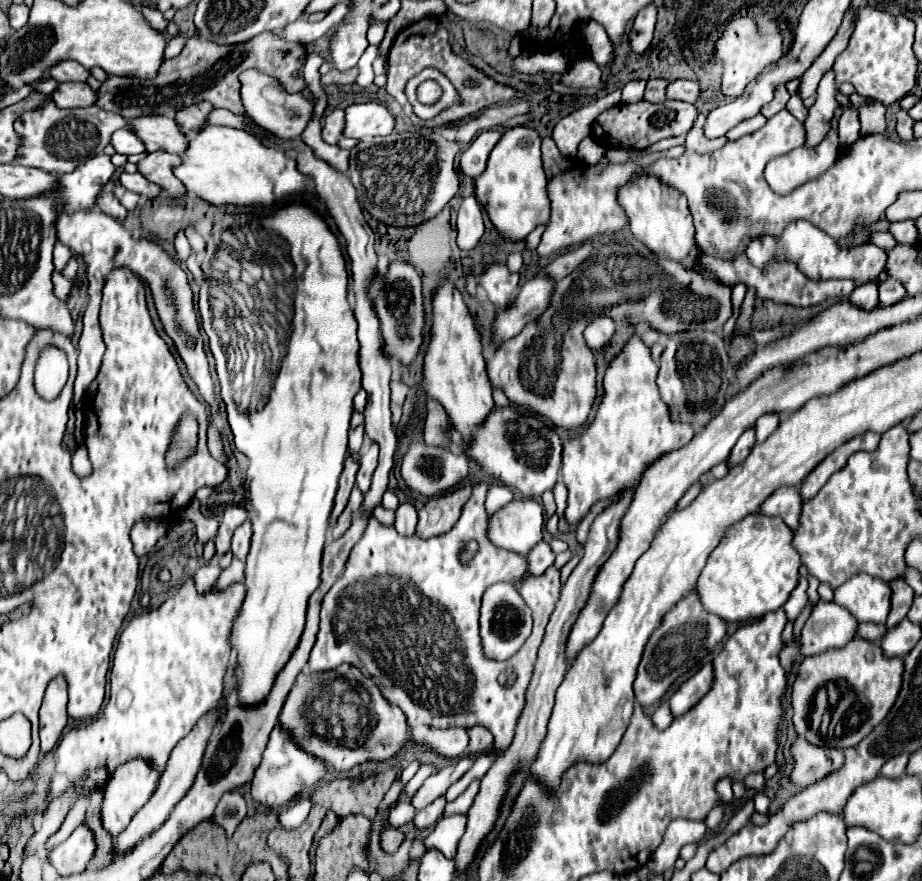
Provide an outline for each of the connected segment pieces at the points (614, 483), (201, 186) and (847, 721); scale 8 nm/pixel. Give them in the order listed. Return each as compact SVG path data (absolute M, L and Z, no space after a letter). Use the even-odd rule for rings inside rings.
M633 334L623 350L607 364L603 376L603 398L595 420L577 440L563 442L563 462L559 476L569 490L565 518L569 524L579 522L599 498L609 498L623 488L635 488L647 468L661 456L683 448L693 438L693 428L687 424L673 424L669 420L667 404L659 398L655 384L658 363L651 356L651 348Z
M207 126L193 136L183 152L181 164L173 168L173 174L183 182L187 192L201 196L215 206L271 206L281 200L293 200L289 196L301 196L309 182L307 176L297 172L295 160L285 152L265 148L255 136L231 126Z
M863 638L851 640L845 648L809 656L791 684L795 730L815 746L853 748L889 714L901 692L901 682L903 658L885 656L879 644ZM819 708L821 712L815 712Z

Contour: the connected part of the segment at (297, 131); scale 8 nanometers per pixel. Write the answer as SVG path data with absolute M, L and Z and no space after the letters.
M255 68L241 72L239 82L241 82L241 102L247 110L247 114L261 128L269 130L271 134L279 136L281 140L299 138L303 134L303 130L307 128L307 124L313 118L313 102L311 100L307 100L301 92L289 94L275 76L269 76L261 70L255 70Z

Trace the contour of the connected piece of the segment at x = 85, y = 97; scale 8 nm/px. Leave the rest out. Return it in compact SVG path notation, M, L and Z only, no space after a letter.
M61 82L51 94L55 106L59 108L85 108L95 100L95 90L85 82Z

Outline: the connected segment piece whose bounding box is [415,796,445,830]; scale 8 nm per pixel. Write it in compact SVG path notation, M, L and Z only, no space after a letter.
M439 796L431 806L427 806L427 808L423 808L423 810L417 812L417 824L415 824L415 826L417 826L419 830L429 828L429 826L435 824L437 818L443 814L443 808L445 808L445 798Z

